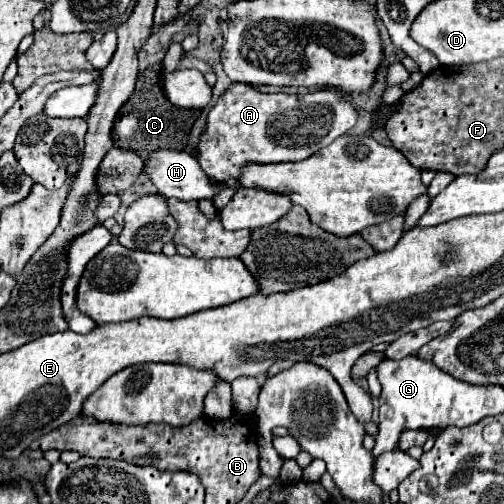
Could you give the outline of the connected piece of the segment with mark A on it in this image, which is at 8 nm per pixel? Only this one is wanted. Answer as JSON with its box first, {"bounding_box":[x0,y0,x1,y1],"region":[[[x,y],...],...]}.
{"bounding_box":[198,85,358,181],"region":[[[232,85],[208,113],[206,131],[198,141],[198,163],[206,175],[228,181],[236,179],[240,167],[248,161],[284,163],[304,161],[328,147],[336,137],[354,127],[358,115],[338,89],[322,89],[306,95],[260,93],[254,87]]]}

